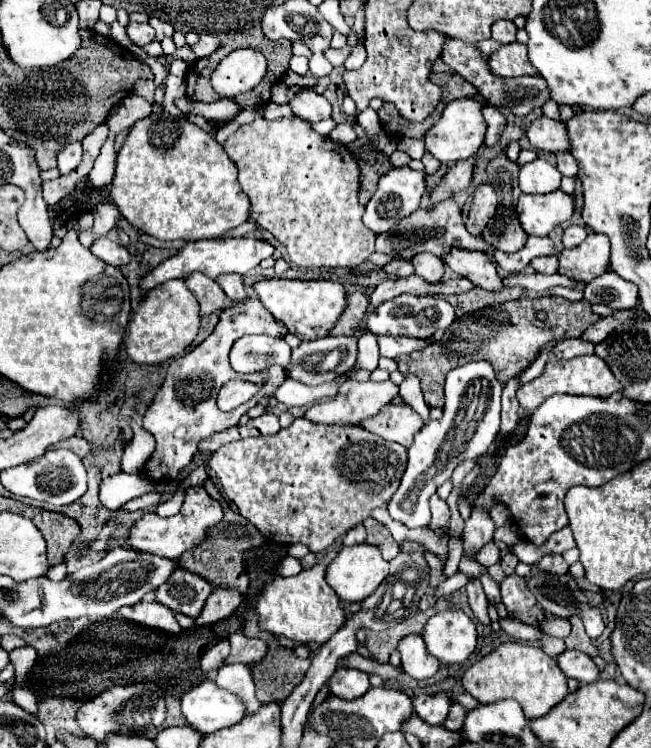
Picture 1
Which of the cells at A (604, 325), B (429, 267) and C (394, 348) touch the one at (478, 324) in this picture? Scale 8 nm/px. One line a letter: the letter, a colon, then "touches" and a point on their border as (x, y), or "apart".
A: touches (588, 327)
B: apart
C: touches (416, 350)

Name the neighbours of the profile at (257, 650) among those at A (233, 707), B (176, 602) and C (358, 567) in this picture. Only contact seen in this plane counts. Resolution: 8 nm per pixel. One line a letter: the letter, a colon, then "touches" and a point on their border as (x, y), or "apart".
A: apart
B: apart
C: apart

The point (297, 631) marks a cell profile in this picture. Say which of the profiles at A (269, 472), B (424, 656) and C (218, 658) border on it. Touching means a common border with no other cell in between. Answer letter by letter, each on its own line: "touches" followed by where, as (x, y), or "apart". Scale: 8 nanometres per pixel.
A: touches (351, 528)
B: apart
C: apart

